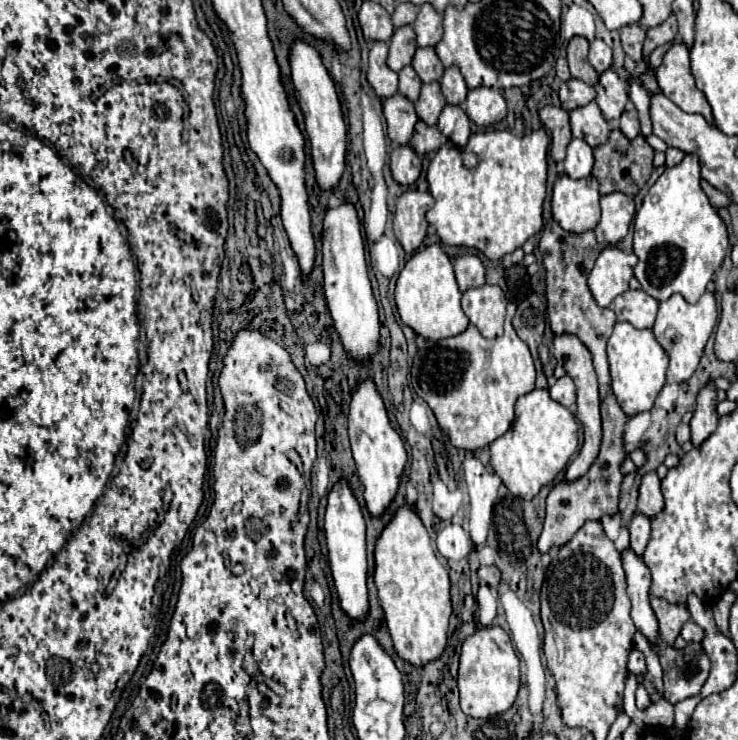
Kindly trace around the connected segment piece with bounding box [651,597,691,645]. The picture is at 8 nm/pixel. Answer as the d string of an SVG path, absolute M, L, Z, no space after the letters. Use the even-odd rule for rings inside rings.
M659 597L651 599L651 607L659 619L659 635L665 645L673 645L675 637L681 633L683 623L689 621L691 613L685 605L675 605L669 601L663 601Z

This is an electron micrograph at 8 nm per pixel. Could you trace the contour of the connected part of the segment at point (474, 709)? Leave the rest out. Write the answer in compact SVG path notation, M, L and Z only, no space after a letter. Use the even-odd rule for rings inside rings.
M479 627L463 641L459 657L457 687L461 695L461 709L469 717L491 717L505 713L520 688L520 661L511 645L509 635L501 627Z

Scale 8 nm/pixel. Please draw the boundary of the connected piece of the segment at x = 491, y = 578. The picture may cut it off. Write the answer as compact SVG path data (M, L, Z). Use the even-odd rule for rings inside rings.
M491 565L491 567L479 567L479 579L485 581L487 585L495 587L495 585L499 585L501 573L499 573L499 569L495 565Z

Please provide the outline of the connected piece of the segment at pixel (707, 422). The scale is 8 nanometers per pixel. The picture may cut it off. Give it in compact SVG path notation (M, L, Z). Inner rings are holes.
M709 383L707 387L701 389L701 393L697 397L697 409L689 423L693 447L699 447L717 429L719 415L715 411L715 407L717 407L717 393L715 393L715 387Z

